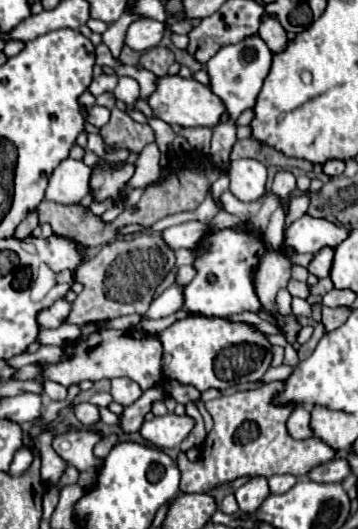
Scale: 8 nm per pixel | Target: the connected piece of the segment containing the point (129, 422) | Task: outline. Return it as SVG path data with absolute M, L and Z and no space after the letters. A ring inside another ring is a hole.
M155 386L143 392L136 402L124 408L119 420L120 427L128 433L138 431L145 415L151 411L152 404L158 400L164 400L165 396L162 386Z

